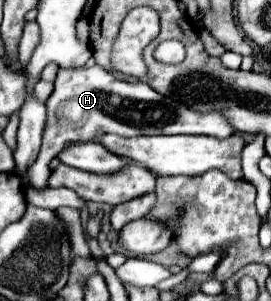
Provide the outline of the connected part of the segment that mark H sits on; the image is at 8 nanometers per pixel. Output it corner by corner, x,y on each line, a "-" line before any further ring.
94,65
90,69
58,69
58,77
54,81
54,91
46,101
46,127
42,135
42,149
34,165
28,169
30,185
36,191
44,191
48,187
50,169
48,163
62,151
62,147
70,143
94,141
104,133
116,133
120,137
136,137
136,135
210,135
216,139
226,139
234,131
230,131
226,119
218,115
218,111
210,111
206,115
190,111
182,107
182,103
172,103
174,99
166,99
150,89
146,83
128,83
118,81
110,71

